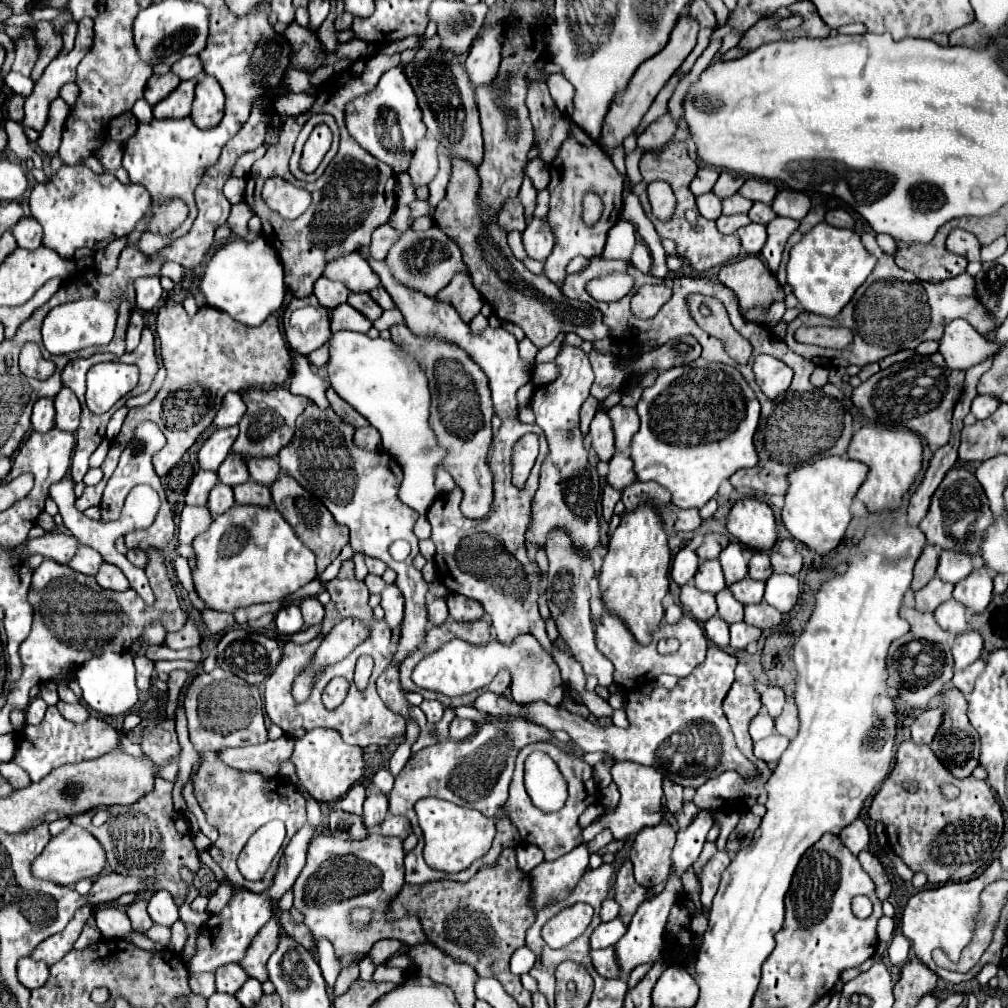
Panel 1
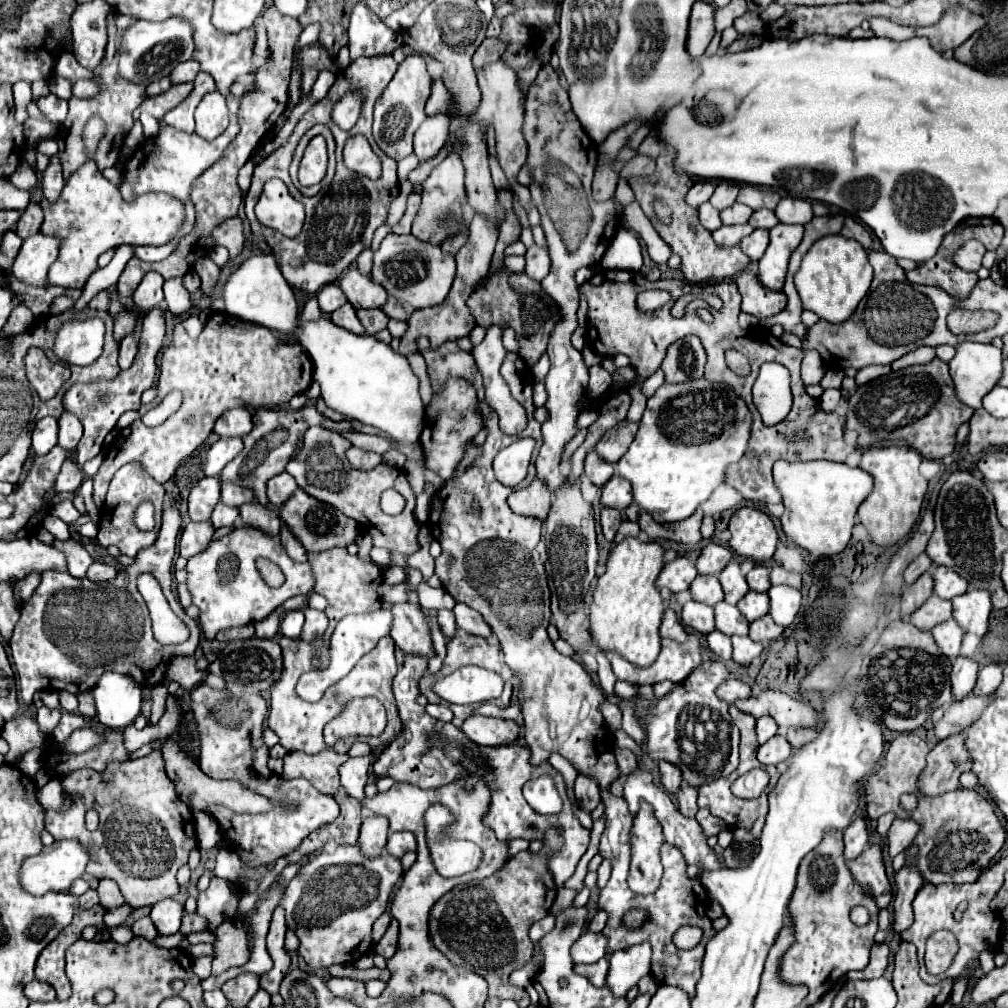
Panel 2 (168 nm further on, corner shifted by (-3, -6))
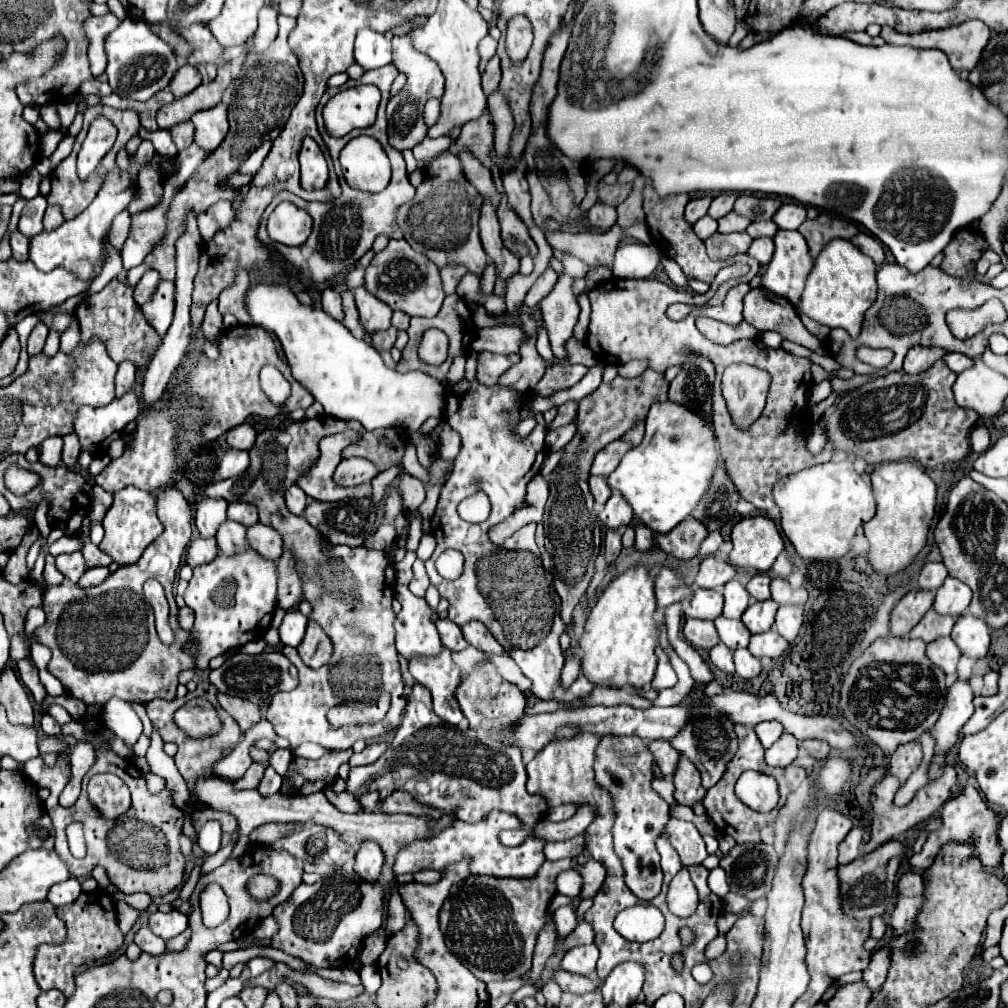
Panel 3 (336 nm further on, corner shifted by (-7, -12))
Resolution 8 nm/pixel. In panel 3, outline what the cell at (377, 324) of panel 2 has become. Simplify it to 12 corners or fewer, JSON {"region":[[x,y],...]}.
{"region":[[390,328],[372,334],[372,344],[378,352],[390,350],[398,330]]}

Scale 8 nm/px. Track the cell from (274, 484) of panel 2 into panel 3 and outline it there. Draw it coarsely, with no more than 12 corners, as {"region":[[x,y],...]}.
{"region":[[298,486],[286,490],[290,512],[302,514],[308,496]]}

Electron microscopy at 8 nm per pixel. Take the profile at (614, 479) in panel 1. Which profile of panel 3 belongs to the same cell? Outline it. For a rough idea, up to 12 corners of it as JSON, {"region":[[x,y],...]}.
{"region":[[612,494],[600,522],[610,530],[624,530],[634,514],[622,494]]}

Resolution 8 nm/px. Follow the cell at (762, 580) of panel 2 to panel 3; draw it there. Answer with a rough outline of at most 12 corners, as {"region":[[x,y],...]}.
{"region":[[756,574],[746,584],[752,600],[770,598],[770,576]]}

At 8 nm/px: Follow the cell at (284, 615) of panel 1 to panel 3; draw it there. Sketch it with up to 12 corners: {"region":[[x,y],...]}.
{"region":[[286,612],[280,624],[280,640],[298,646],[304,638],[308,618]]}

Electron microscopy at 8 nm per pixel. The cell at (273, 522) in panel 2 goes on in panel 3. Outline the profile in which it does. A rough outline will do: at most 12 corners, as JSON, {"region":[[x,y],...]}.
{"region":[[270,526],[248,528],[248,546],[266,560],[282,556],[282,538]]}

